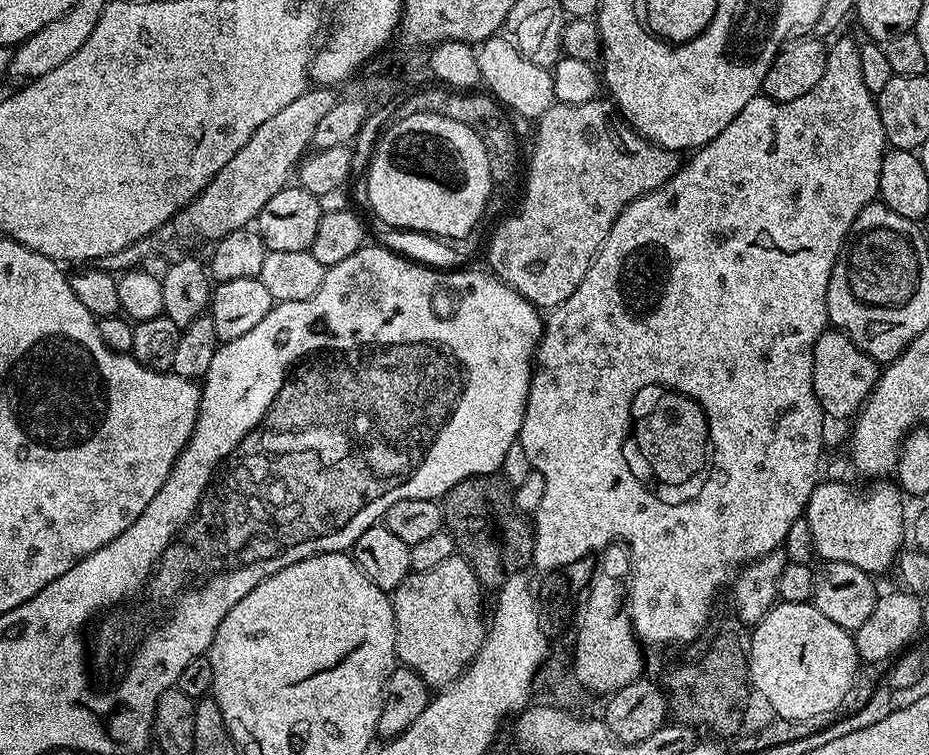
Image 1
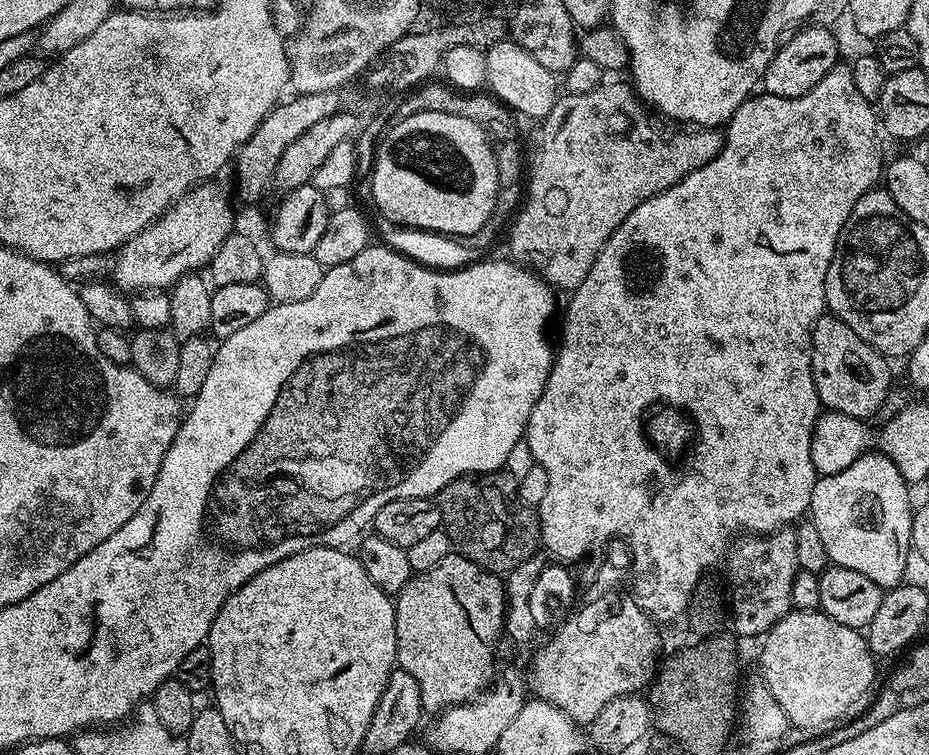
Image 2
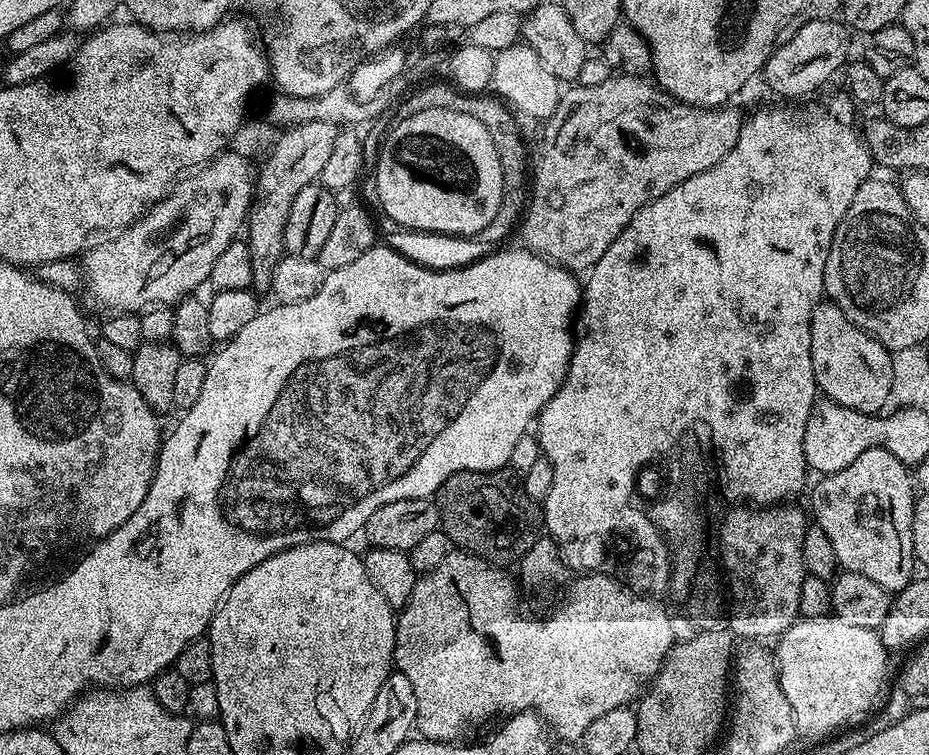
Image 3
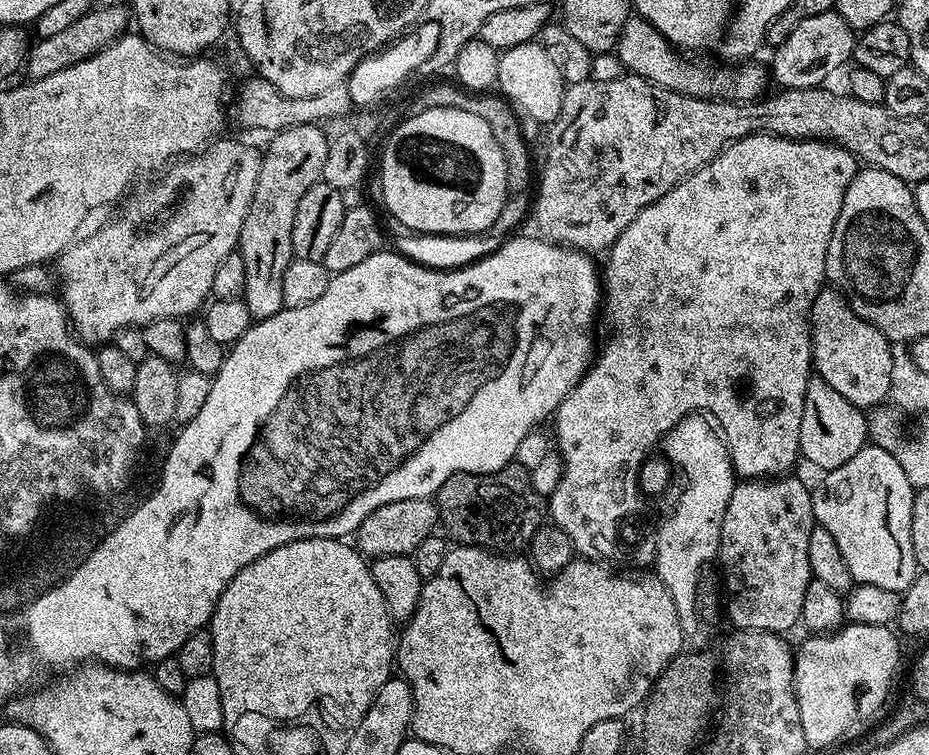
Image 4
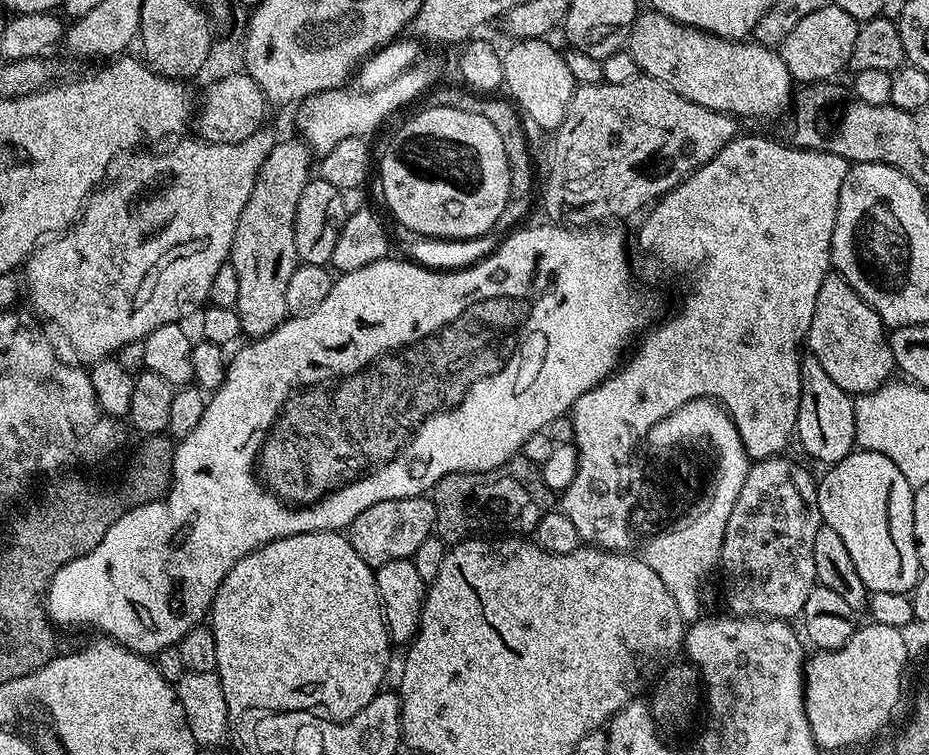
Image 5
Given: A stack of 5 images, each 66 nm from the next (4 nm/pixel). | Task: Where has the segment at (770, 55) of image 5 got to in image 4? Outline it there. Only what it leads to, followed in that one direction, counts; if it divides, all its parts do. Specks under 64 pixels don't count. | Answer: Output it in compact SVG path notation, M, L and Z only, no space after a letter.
M638 15L629 16L627 22L622 26L620 36L616 39L614 49L616 57L622 62L624 68L633 76L640 76L643 80L648 80L651 84L657 84L663 88L669 88L675 92L680 92L684 96L698 96L701 98L723 98L725 100L735 100L737 102L752 102L757 98L763 97L764 83L769 83L770 72L767 67L756 62L740 62L732 66L720 66L724 68L715 68L712 64L703 64L703 59L688 58L692 60L683 60L681 53L673 48L672 43L665 38L650 22L646 22Z

